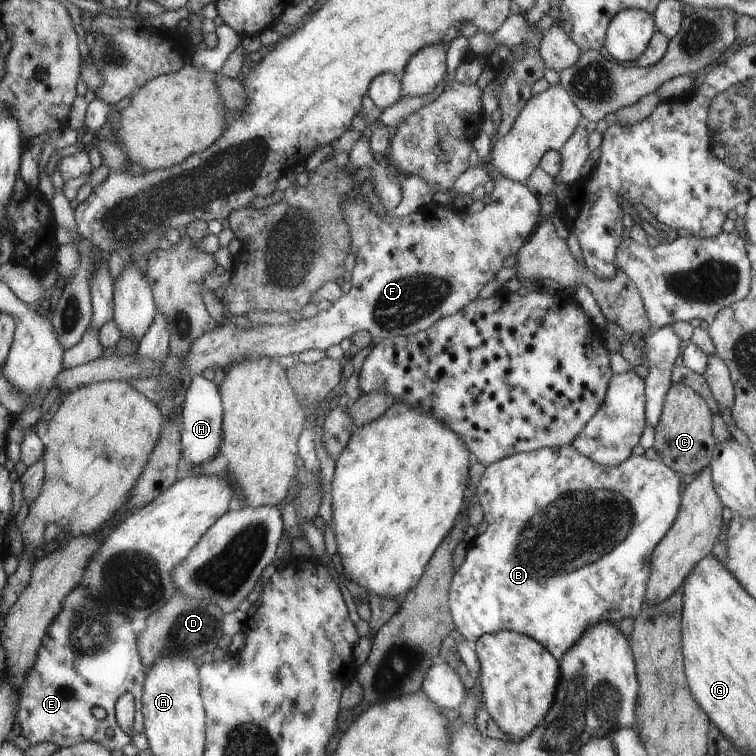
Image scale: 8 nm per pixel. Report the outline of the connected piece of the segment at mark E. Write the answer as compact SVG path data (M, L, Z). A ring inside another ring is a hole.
M80 584L70 591L64 599L61 611L54 617L45 635L41 638L35 663L26 677L23 687L19 690L19 707L16 711L16 722L20 725L19 735L25 738L29 745L47 741L57 747L92 741L113 752L130 744L129 734L125 734L115 720L115 702L124 693L131 693L136 704L136 714L131 731L141 733L144 726L142 712L143 704L143 664L137 653L136 635L130 626L131 619L122 615L115 616L109 610L103 609L99 602L88 600L88 591ZM107 730L113 731L113 736L107 736Z

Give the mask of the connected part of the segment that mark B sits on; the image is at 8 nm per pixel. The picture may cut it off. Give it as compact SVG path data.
M571 444L559 448L533 450L527 453L516 453L504 459L497 460L486 466L481 474L474 501L481 505L483 519L487 523L487 530L477 534L467 544L467 554L463 564L457 568L453 576L449 592L449 609L456 625L456 631L463 639L472 644L482 635L498 631L512 631L531 637L538 644L544 646L553 657L559 659L572 645L579 640L581 634L602 619L611 623L619 623L623 618L635 618L640 615L645 596L645 590L651 572L651 554L676 520L679 505L679 476L662 464L661 460L649 460L642 456L629 456L628 460L615 467L605 467L593 463L588 457L582 456L572 448Z

